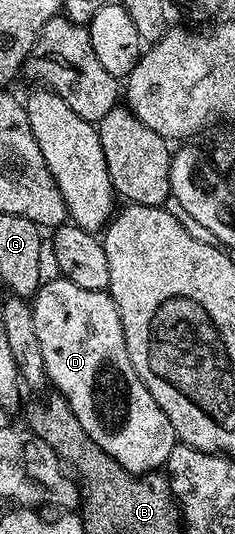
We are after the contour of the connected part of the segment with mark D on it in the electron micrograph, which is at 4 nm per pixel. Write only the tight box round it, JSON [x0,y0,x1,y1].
[31,278,179,474]

